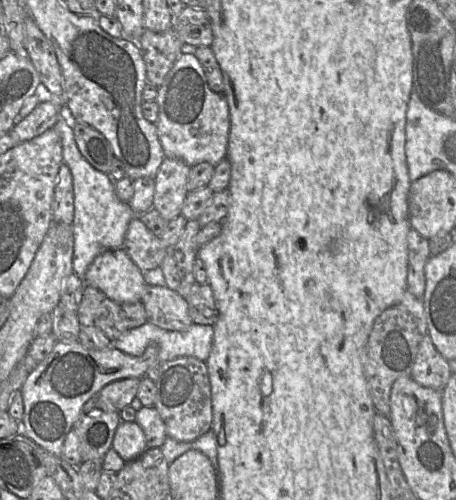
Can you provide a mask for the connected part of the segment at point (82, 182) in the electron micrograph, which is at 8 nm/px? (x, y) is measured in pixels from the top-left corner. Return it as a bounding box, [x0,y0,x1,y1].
[54,105,137,279]

